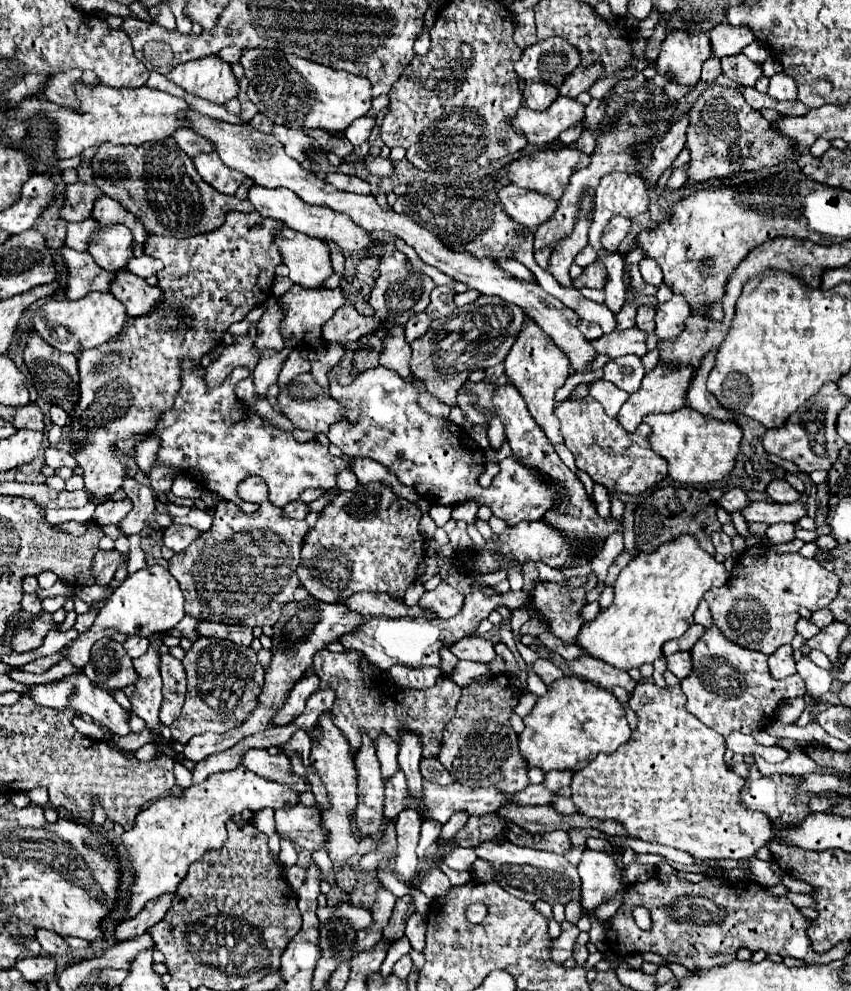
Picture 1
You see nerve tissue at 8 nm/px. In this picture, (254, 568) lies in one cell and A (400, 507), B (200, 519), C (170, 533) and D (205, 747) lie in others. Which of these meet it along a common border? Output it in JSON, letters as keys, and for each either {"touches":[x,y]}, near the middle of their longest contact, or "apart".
{"A":{"touches":[299,561]},"B":{"touches":[211,526]},"C":{"touches":[190,544]},"D":{"touches":[281,612]}}

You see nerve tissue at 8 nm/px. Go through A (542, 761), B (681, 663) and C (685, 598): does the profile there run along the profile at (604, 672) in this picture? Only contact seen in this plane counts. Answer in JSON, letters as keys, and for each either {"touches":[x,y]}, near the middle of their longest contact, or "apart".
{"A":{"touches":[592,681]},"B":"apart","C":{"touches":[605,661]}}

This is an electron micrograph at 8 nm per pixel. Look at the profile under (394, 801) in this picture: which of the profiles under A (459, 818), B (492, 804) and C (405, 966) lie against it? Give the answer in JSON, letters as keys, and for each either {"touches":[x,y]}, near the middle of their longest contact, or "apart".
{"A":"apart","B":{"touches":[405,801]},"C":"apart"}

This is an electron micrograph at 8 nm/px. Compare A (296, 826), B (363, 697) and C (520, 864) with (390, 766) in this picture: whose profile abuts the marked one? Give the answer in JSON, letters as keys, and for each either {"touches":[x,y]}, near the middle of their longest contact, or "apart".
{"A":"apart","B":{"touches":[387,737]},"C":"apart"}

